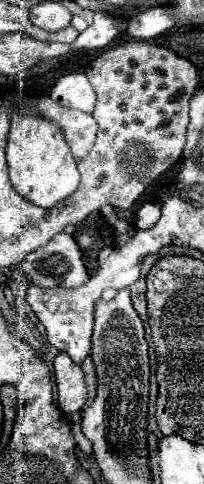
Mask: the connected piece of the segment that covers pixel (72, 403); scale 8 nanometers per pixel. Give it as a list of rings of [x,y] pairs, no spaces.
[[[67,353],[55,357],[55,385],[57,385],[57,403],[63,413],[81,411],[87,401],[87,389],[83,381],[83,371],[77,363],[69,359]]]

